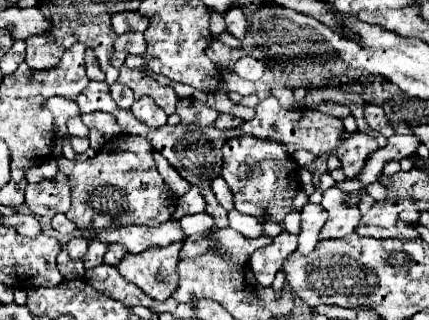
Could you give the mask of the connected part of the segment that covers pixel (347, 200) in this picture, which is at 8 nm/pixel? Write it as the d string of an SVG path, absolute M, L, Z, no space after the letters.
M330 187L324 191L322 207L328 211L328 221L320 231L320 239L338 239L356 231L360 225L358 201L366 195L366 189L344 191L340 187Z

